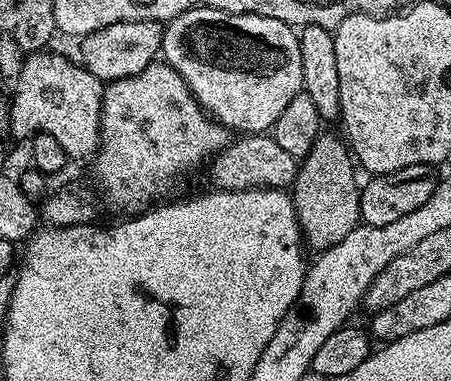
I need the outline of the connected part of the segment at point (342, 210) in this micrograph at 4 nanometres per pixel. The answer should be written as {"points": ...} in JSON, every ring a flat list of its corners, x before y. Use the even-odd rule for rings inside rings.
{"points":[[321,132,309,148,307,155,299,162,299,171,295,173,293,197,295,211,299,221,299,230,303,234,303,242,322,252,341,244,349,232,360,225,359,196,361,182,355,179,356,163,344,139,338,133]]}

